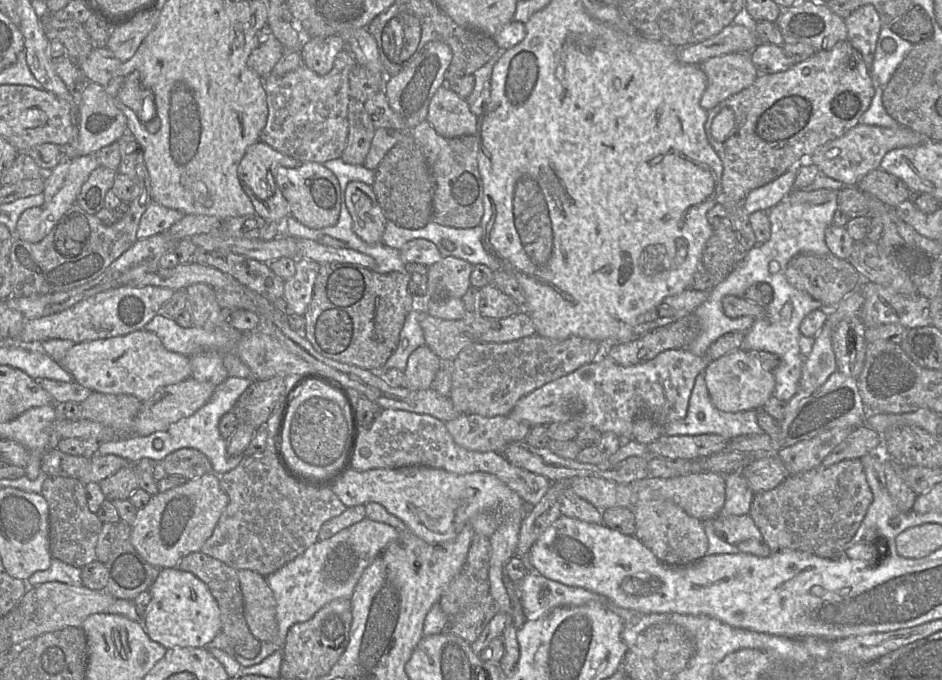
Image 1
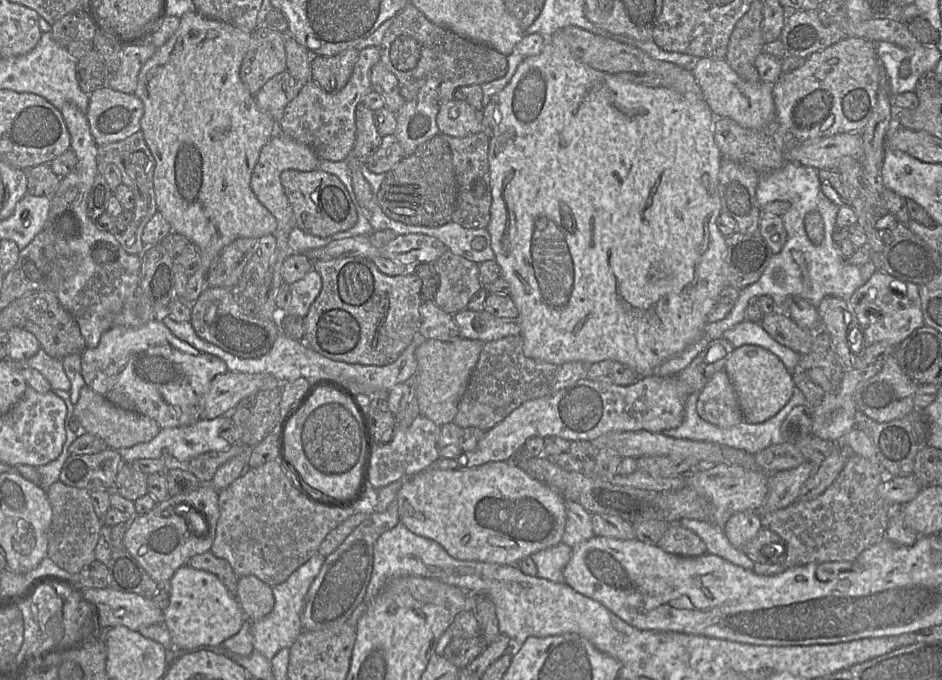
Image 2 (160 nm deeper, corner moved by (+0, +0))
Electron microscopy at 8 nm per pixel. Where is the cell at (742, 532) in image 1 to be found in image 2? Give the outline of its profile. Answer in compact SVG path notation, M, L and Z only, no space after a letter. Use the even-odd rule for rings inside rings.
M762 528L741 551L754 563L776 564L785 554L785 543L773 531Z

